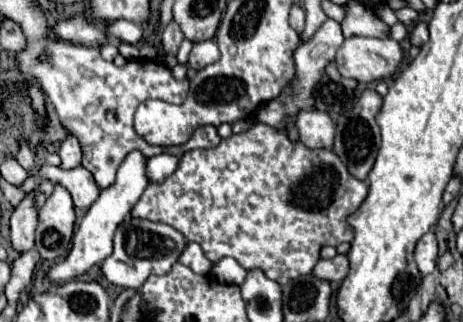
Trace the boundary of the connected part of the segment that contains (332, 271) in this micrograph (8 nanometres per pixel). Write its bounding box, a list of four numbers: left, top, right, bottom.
[312,255,348,283]

